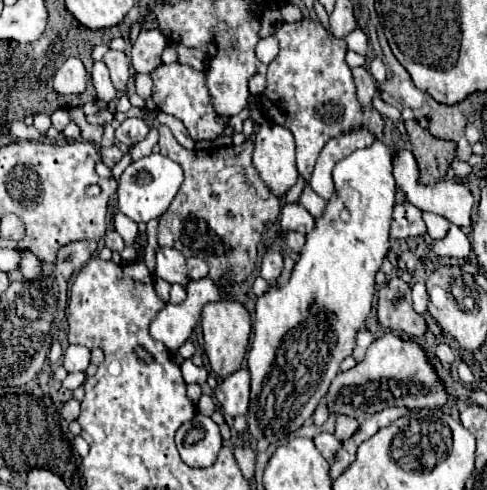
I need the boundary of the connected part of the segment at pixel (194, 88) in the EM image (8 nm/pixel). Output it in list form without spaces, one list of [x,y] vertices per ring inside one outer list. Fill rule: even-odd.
[[[161,64],[151,72],[153,80],[153,102],[161,112],[177,116],[189,130],[191,138],[197,140],[215,140],[227,126],[227,120],[219,120],[211,106],[211,98],[207,94],[205,74],[193,70],[187,64]]]

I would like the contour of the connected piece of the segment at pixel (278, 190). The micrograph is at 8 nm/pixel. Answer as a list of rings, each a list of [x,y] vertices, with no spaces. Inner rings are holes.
[[[275,122],[261,124],[255,136],[253,164],[277,196],[285,194],[299,176],[295,168],[295,140],[291,130]]]

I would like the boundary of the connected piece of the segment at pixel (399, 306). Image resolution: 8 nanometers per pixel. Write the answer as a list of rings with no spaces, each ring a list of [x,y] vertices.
[[[391,276],[377,288],[377,324],[383,330],[401,332],[421,338],[427,332],[427,322],[411,306],[411,286],[399,276]]]

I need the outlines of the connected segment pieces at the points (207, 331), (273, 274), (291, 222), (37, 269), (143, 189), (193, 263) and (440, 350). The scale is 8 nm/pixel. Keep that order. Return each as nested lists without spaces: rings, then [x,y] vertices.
[[[231,298],[209,302],[203,306],[203,312],[201,312],[201,328],[203,328],[205,352],[209,356],[209,364],[213,372],[219,378],[227,378],[227,374],[233,374],[235,370],[239,370],[245,358],[245,350],[251,334],[251,316],[247,308],[241,302]]]
[[[267,250],[265,258],[263,258],[263,264],[261,264],[261,276],[267,282],[273,282],[281,276],[281,272],[283,272],[283,256],[279,252]]]
[[[285,204],[281,208],[281,228],[283,230],[293,230],[293,232],[301,232],[301,234],[309,234],[315,226],[315,220],[311,218],[311,214],[299,204]]]
[[[27,254],[23,260],[21,260],[21,266],[19,266],[21,274],[25,280],[41,280],[45,274],[41,270],[41,262],[37,256],[33,254]]]
[[[151,154],[137,162],[131,162],[123,170],[117,184],[119,184],[117,200],[119,200],[121,214],[125,214],[127,218],[131,218],[135,222],[149,222],[153,218],[159,218],[169,208],[171,200],[175,198],[175,194],[179,192],[179,188],[183,184],[183,170],[179,164],[175,164],[167,156]]]
[[[187,258],[187,274],[191,280],[199,280],[207,276],[207,264],[199,258]]]
[[[440,343],[436,347],[436,355],[441,360],[441,362],[449,363],[451,365],[455,364],[459,360],[450,346],[446,343]]]

